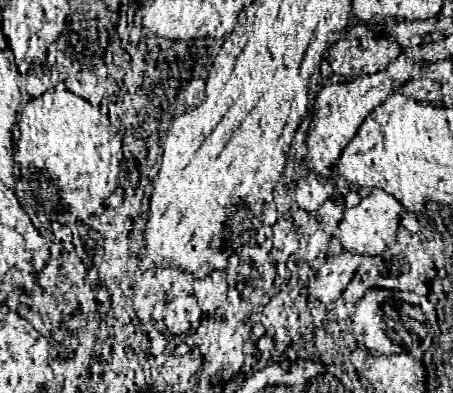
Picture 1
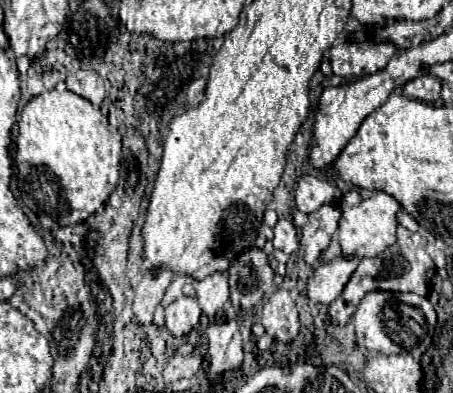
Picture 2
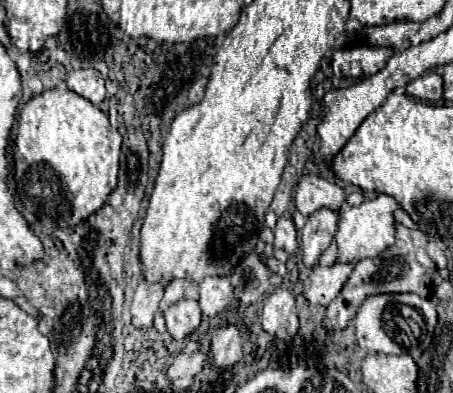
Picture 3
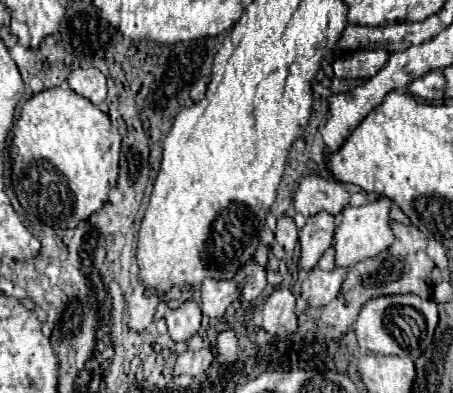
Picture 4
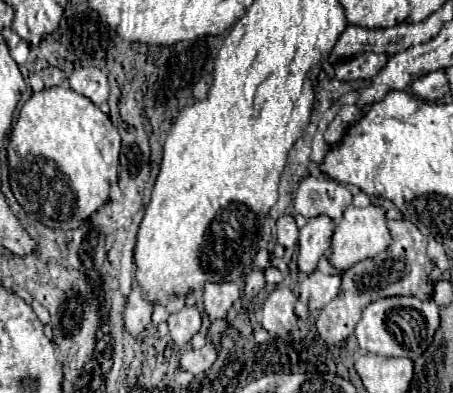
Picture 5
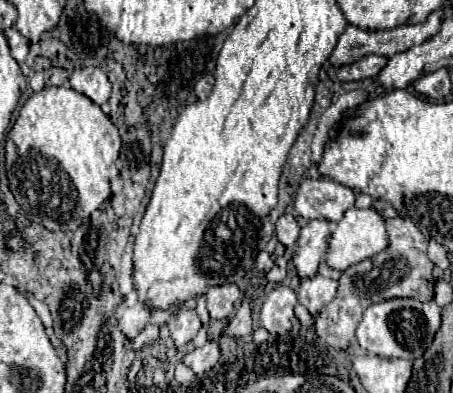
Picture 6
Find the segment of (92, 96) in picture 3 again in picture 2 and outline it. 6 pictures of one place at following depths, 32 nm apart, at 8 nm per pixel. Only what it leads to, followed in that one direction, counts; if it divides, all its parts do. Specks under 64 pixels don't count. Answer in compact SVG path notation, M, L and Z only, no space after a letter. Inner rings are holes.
M80 68L72 70L66 78L66 86L76 92L78 96L90 100L94 106L98 106L104 100L104 82L100 80L98 72L94 68Z

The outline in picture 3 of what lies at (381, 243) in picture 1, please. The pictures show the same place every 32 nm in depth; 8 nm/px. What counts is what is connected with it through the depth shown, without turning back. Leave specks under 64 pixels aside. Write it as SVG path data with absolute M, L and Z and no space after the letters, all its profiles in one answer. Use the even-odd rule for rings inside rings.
M378 194L374 200L366 200L360 206L342 206L340 208L340 224L334 236L334 242L338 244L338 262L342 264L354 264L364 258L374 258L384 248L390 248L394 244L394 218L392 212L398 208L396 200L390 196Z

